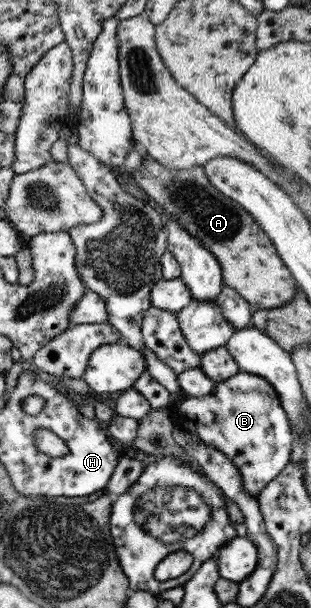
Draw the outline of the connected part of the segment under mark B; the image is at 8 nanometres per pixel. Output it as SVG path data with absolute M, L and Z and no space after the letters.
M240 370L235 376L221 380L215 384L215 392L201 398L186 397L179 406L168 409L174 424L194 433L207 445L217 447L229 457L239 470L243 491L258 497L259 493L269 484L291 460L292 442L294 440L291 422L281 405L279 394L271 383L263 377Z

